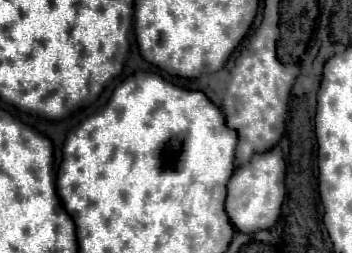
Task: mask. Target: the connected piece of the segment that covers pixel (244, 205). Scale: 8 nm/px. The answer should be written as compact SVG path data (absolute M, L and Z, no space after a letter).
M268 150L262 154L254 154L250 162L236 168L228 182L228 196L226 196L226 212L232 220L234 228L240 232L256 232L262 228L274 226L280 216L280 208L286 196L284 186L284 156L282 150Z

